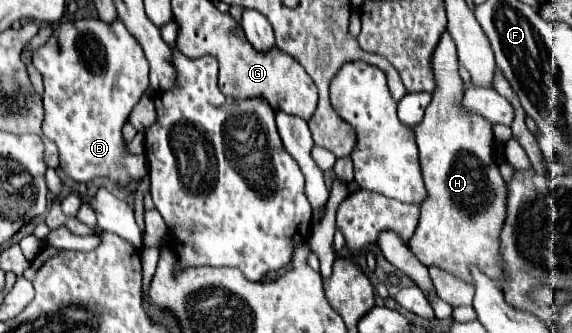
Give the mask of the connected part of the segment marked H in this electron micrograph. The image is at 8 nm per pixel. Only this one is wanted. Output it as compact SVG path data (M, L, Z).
M444 30L440 36L440 42L432 54L430 62L436 88L432 92L432 102L426 108L424 120L414 128L416 132L416 144L420 150L420 166L422 176L426 184L426 200L420 206L420 222L418 228L410 240L412 254L426 266L438 266L440 270L474 284L474 278L470 274L470 266L476 266L486 276L490 276L494 282L502 284L506 280L504 274L504 260L500 254L500 232L506 222L506 198L508 198L508 186L504 178L500 176L498 164L492 158L492 124L482 116L462 110L462 94L466 90L460 74L458 74L458 58L456 58L456 44L452 44L450 32Z

